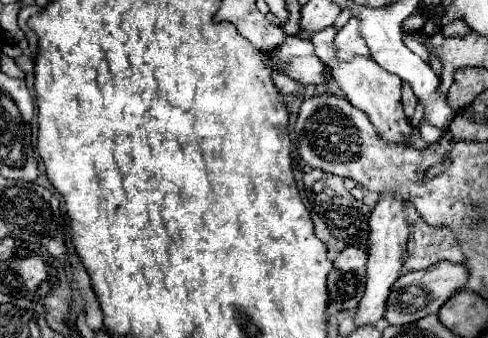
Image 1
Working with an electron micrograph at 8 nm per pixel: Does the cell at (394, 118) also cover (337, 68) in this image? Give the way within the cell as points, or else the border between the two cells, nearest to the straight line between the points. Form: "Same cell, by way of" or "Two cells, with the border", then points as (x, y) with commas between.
Same cell, by way of (368, 95)

